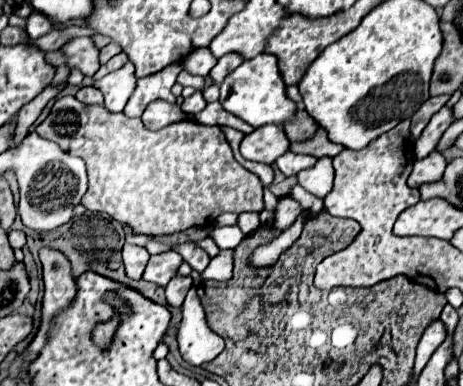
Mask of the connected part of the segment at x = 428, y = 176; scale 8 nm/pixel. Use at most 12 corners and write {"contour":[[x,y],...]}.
{"contour":[[433,150],[415,160],[407,182],[419,188],[437,182],[447,166],[445,156]]}

